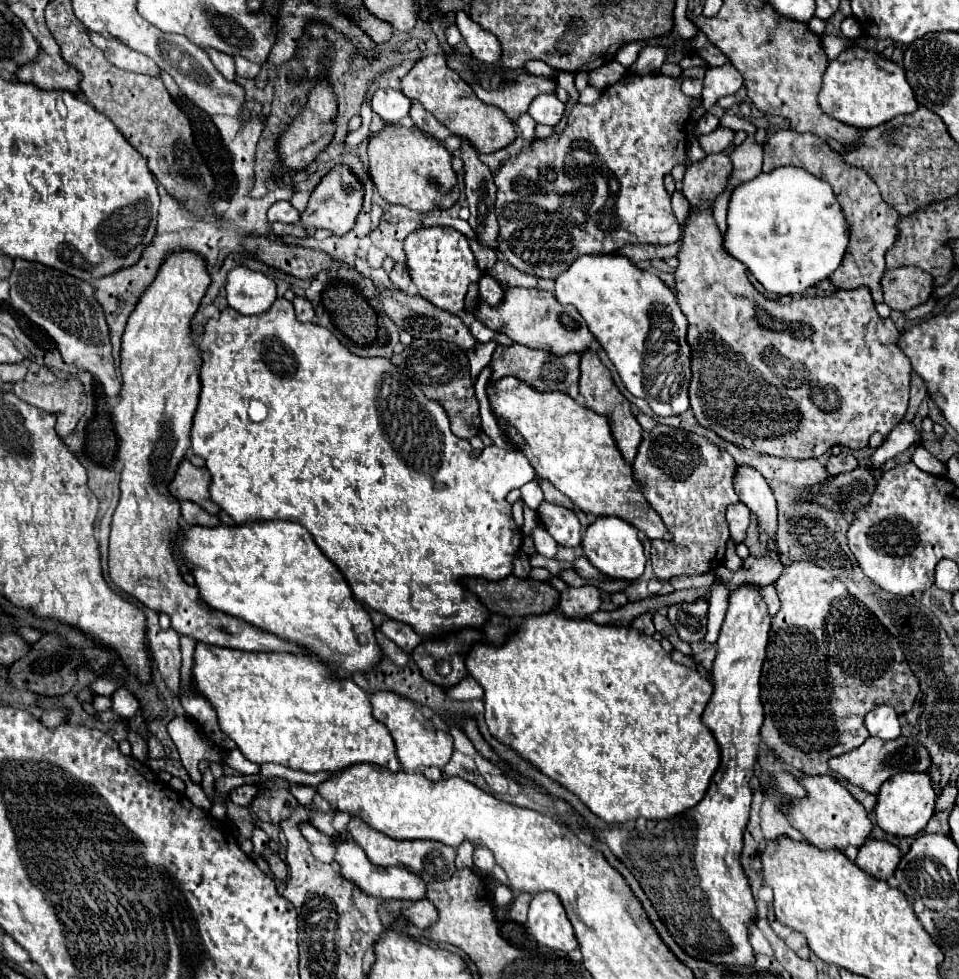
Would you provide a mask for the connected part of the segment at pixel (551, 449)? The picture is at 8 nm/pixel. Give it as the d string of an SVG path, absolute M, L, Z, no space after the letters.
M503 377L499 381L491 381L487 385L487 397L489 397L489 403L491 403L495 417L503 419L509 427L513 427L523 437L525 443L519 447L519 451L529 459L537 477L553 483L583 513L595 515L595 517L615 515L615 517L629 521L633 527L643 531L649 539L667 539L667 541L671 539L659 513L653 511L651 505L645 501L645 497L641 495L641 491L633 479L631 465L625 463L619 449L615 447L615 441L613 441L613 435L611 435L611 429L609 429L605 415L599 415L599 413L575 403L565 393L537 391L535 387L527 387L527 383L523 383L515 377Z

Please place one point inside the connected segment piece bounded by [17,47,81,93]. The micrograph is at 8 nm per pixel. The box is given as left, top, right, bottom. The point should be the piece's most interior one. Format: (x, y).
(47, 71)

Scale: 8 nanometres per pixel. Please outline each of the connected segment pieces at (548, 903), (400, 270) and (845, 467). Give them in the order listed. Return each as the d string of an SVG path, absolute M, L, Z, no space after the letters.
M551 891L533 895L526 926L529 933L535 937L539 948L569 953L579 947L565 909L559 897Z
M395 263L393 271L389 273L389 279L391 279L391 283L393 283L399 291L407 291L407 287L411 285L409 271L407 271L407 267L405 267L405 265L401 265L401 263Z
M839 453L839 455L831 455L825 469L829 475L837 475L837 473L847 473L853 471L857 467L857 459L853 455L847 453Z

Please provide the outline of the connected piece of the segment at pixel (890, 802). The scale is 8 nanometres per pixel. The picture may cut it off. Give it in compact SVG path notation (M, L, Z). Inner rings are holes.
M897 773L895 777L887 779L885 785L881 785L879 797L877 797L877 807L875 807L875 817L877 817L877 825L891 833L891 835L899 835L899 837L913 837L919 835L929 817L933 815L935 809L935 791L931 785L929 775L925 773Z

